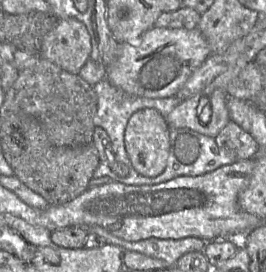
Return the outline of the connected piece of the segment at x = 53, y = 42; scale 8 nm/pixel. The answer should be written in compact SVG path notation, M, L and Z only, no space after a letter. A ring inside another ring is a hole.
M75 18L58 20L43 38L40 56L72 74L78 74L90 58L91 37Z

